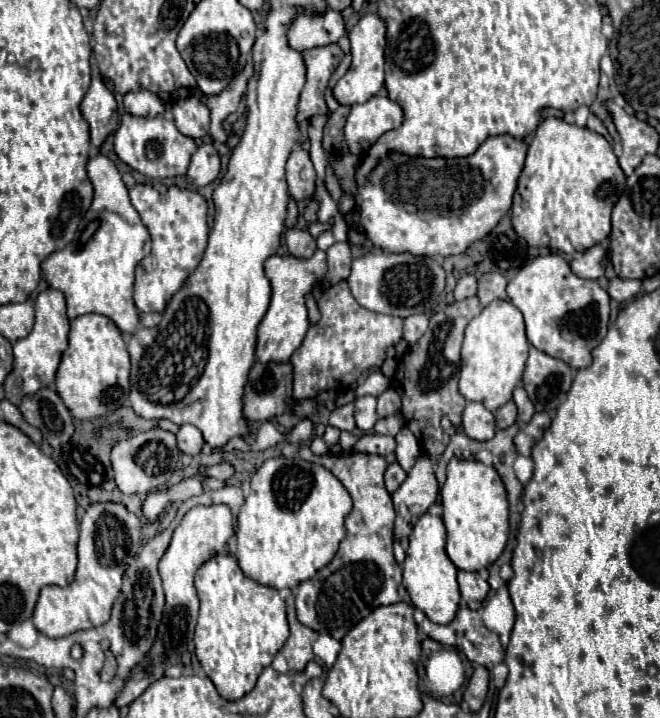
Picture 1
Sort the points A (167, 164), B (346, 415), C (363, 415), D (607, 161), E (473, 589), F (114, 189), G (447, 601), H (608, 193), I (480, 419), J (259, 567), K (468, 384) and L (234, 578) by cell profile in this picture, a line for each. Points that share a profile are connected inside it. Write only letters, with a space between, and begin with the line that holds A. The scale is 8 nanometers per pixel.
A
B
C
D H
E
F
G
I
J
K
L

